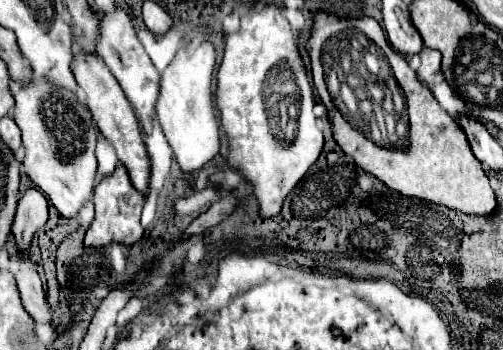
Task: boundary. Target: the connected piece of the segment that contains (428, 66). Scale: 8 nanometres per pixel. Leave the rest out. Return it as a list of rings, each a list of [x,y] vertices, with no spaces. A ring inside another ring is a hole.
[[[423,48],[419,58],[421,58],[421,66],[419,66],[417,74],[419,74],[421,82],[425,82],[425,84],[429,84],[429,82],[443,82],[441,52],[431,50],[431,48]]]

